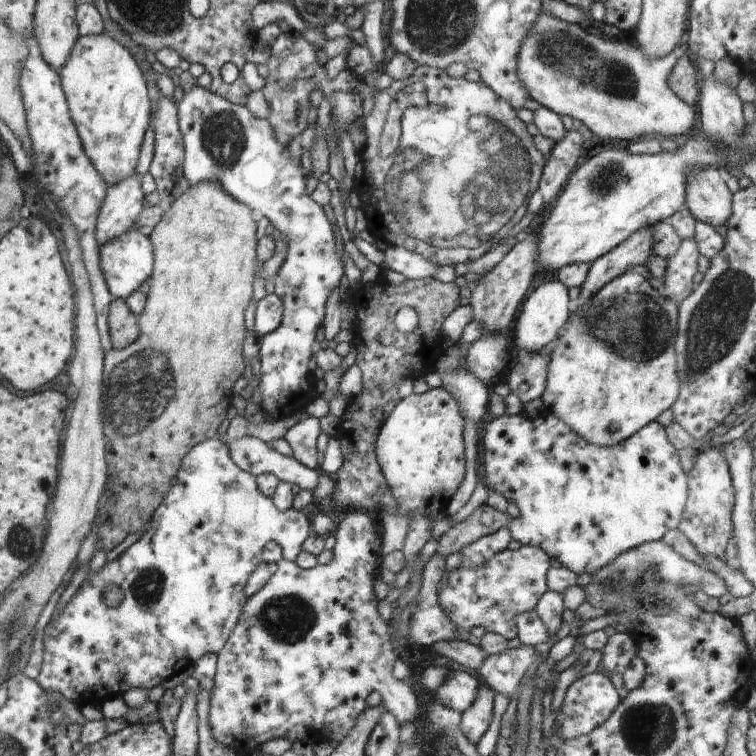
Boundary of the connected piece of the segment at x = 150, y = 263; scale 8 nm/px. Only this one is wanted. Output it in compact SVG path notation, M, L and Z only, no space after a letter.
M130 228L128 232L115 240L108 241L99 247L101 268L112 296L117 299L130 297L132 293L150 278L154 270L154 246L148 236Z

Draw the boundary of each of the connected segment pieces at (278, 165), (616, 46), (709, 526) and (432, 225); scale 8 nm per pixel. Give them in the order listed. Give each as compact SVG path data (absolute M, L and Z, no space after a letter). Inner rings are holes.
M199 85L184 91L177 104L179 129L183 138L183 169L191 185L216 181L240 204L249 206L258 216L266 216L270 224L287 238L287 255L275 274L274 294L282 301L283 317L280 326L258 339L261 369L259 374L260 408L269 420L291 416L300 410L300 404L308 404L301 394L306 393L308 384L308 361L312 356L316 330L323 324L328 297L338 288L343 275L343 261L336 253L336 242L332 225L323 208L306 194L306 179L301 168L289 156L287 147L275 139L270 123L266 119L255 118L245 105L231 103L228 99L215 95L210 89Z
M542 9L521 42L517 56L517 75L527 96L538 104L561 117L570 116L575 122L584 123L594 136L601 136L603 141L633 142L642 136L652 137L652 134L664 137L689 135L697 129L694 120L697 108L678 98L667 83L677 60L674 51L659 59L644 57L641 50L624 36L612 39L605 35L593 36L580 25L567 23Z
M709 445L706 452L699 452L694 468L687 472L688 498L677 528L700 554L712 555L724 562L726 545L733 536L732 513L735 490L726 457L721 451L722 447L724 446Z
M419 66L413 72L410 79L403 81L393 81L390 87L382 89L378 92L378 96L375 96L372 112L364 119L363 130L365 133L366 150L364 150L364 160L360 160L360 164L356 167L355 171L355 184L358 187L360 183L360 200L364 204L372 203L374 205L374 212L377 218L384 218L384 226L388 228L388 232L406 232L408 236L412 237L412 240L396 240L394 244L397 247L404 247L406 250L421 252L428 255L434 255L433 263L438 266L451 266L455 267L456 264L462 262L466 264L469 261L474 261L486 254L492 248L495 248L502 244L509 236L512 227L520 222L522 216L526 213L528 207L529 195L533 193L539 187L539 180L544 170L546 161L545 155L543 155L533 141L533 136L528 133L526 129L526 123L518 118L515 108L504 99L498 98L495 92L492 92L484 82L470 82L464 78L455 79L452 78L445 69L437 69L436 67ZM416 80L420 80L426 89L427 104L423 106L410 106L404 110L400 119L401 135L398 145L398 150L391 155L383 156L381 154L380 137L387 119L387 112L389 111L389 102L392 100L399 90L405 88L410 83L414 83Z

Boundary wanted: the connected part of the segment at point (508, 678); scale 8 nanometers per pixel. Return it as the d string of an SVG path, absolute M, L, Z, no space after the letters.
M521 644L497 655L487 655L477 672L484 684L511 698L537 654L533 646Z

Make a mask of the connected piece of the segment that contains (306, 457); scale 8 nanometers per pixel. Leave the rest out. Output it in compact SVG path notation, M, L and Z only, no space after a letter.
M309 416L294 424L283 436L292 448L293 457L309 469L318 469L317 438L321 433L319 419Z

